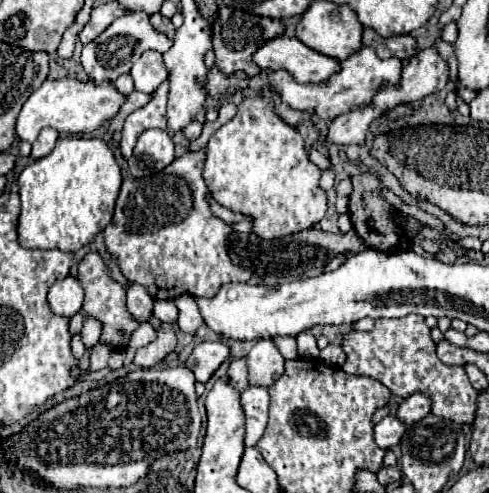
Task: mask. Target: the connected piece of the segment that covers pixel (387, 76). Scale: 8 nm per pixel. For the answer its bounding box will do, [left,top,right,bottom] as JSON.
[207,46,401,120]

